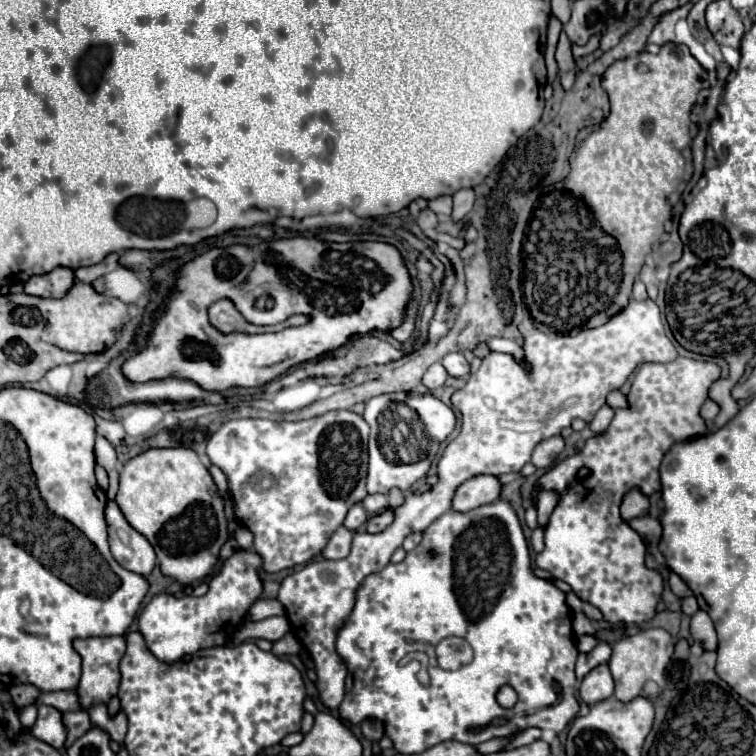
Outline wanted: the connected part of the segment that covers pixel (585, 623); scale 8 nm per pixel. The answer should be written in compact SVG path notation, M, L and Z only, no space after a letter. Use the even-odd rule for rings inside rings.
M575 613L573 615L573 631L575 631L577 637L581 637L581 635L595 635L595 629L593 629L589 617L585 617L583 613Z

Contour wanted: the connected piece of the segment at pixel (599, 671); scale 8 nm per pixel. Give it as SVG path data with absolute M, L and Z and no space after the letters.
M607 663L597 665L587 677L581 681L579 695L587 705L595 705L597 701L605 701L613 695L613 677L609 673Z

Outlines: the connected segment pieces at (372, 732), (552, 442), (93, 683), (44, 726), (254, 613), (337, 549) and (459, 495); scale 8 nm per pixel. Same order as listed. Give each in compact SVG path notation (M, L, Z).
M365 721L365 723L363 723L363 735L365 735L367 739L371 739L371 741L377 741L377 739L383 737L383 729L381 729L379 725L371 723L371 721Z
M555 435L555 437L551 437L551 439L545 439L545 441L541 441L541 443L535 447L531 463L533 463L535 467L549 467L563 449L565 449L565 441L563 441L561 435Z
M117 635L117 637L91 637L91 639L77 639L75 643L77 653L83 659L83 675L77 687L77 697L79 697L79 705L87 711L91 705L107 705L111 701L111 697L117 695L119 683L121 683L121 673L119 673L119 661L125 655L125 635Z
M39 705L39 717L35 725L29 729L29 733L37 737L39 741L45 741L47 745L61 749L65 741L65 727L61 723L61 711L47 705Z
M259 599L251 609L249 609L249 619L251 621L261 621L273 615L283 615L285 609L277 599Z
M339 527L331 535L331 539L325 545L325 549L323 549L321 555L325 559L341 559L341 557L347 557L349 555L349 549L351 549L351 539L353 539L353 533L349 529L345 529L345 527Z
M477 475L457 487L451 509L457 513L467 513L469 509L489 505L499 499L499 491L501 491L501 483L497 481L497 477Z

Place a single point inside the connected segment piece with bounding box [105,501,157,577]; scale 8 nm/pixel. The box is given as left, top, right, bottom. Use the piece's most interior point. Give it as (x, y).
(131, 550)

